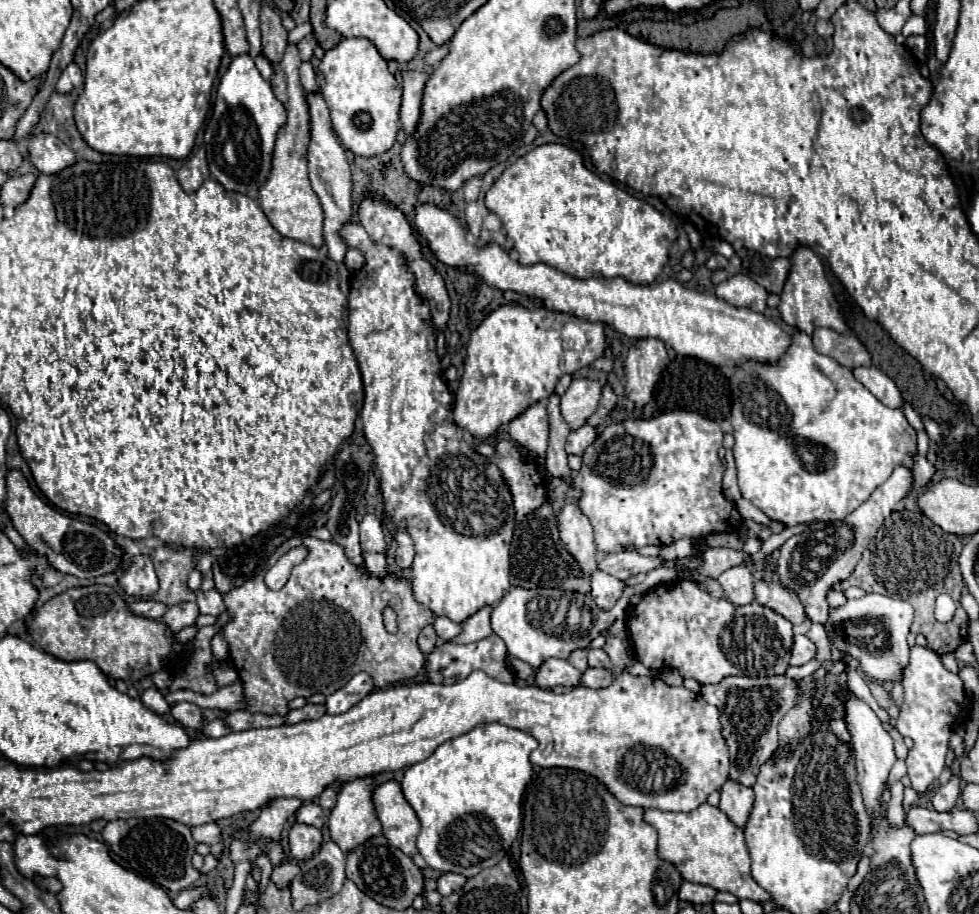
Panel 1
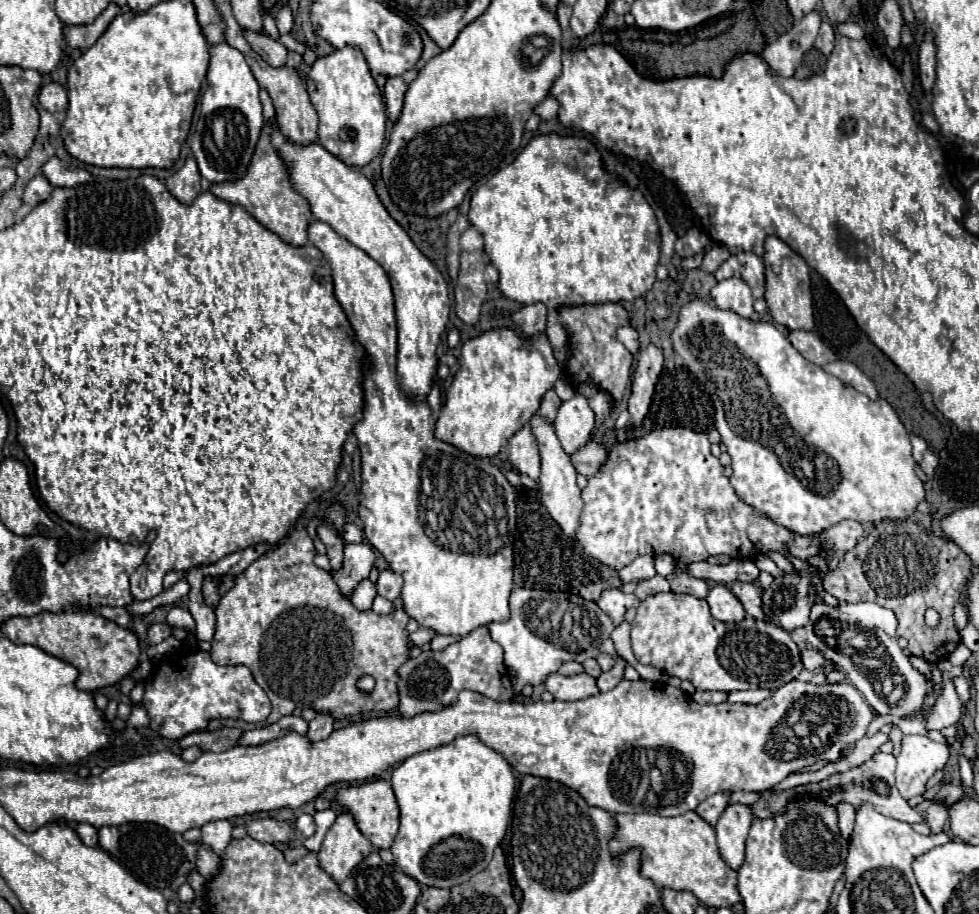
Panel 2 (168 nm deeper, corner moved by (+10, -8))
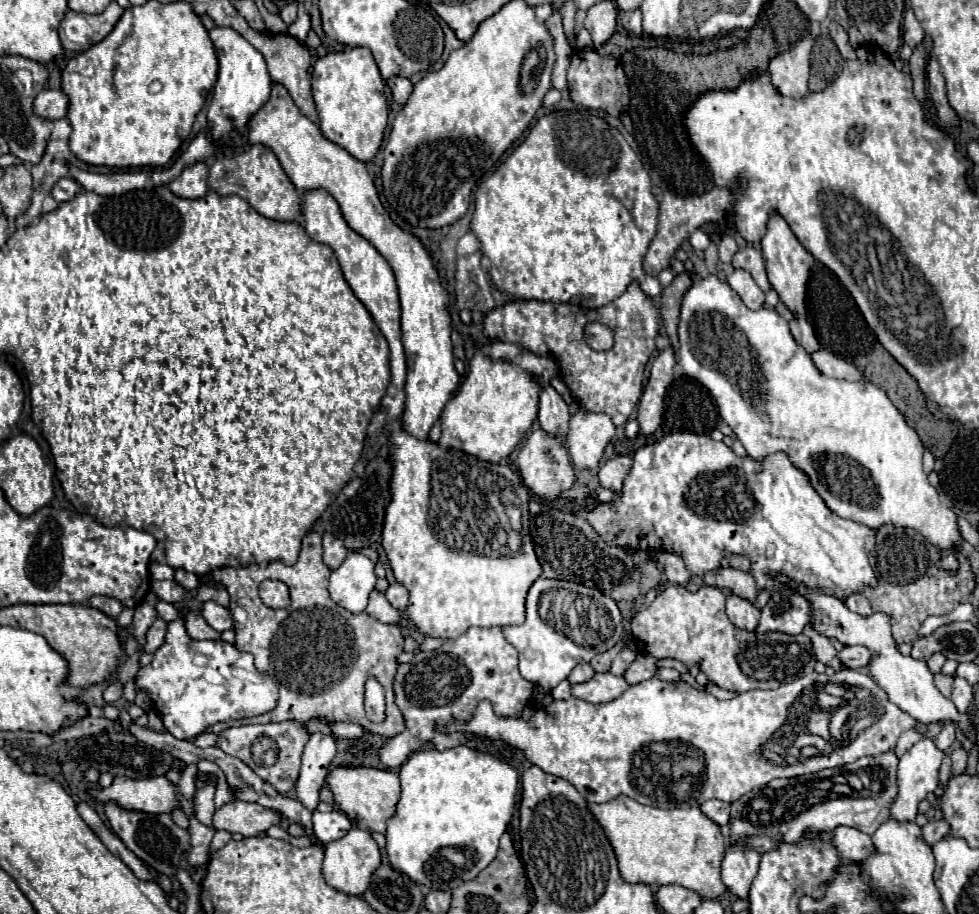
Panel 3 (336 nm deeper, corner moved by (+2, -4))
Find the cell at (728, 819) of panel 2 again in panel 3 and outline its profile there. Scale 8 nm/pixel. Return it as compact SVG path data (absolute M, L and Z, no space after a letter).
M744 844L726 848L726 856L722 860L722 882L738 898L746 898L750 884L758 872L758 862L760 854L754 848L744 848Z

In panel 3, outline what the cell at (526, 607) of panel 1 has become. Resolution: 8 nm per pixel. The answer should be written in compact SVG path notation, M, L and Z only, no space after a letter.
M538 578L526 596L526 622L502 630L506 640L518 650L520 674L528 682L552 690L568 678L576 664L590 662L592 656L618 644L622 638L622 614L616 602L596 588Z

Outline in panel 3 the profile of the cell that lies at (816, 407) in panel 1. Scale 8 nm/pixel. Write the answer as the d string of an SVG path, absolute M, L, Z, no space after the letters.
M708 276L704 278L702 282L694 284L682 298L682 314L680 314L680 326L678 326L678 336L680 336L680 348L676 352L676 362L682 366L684 374L688 374L690 378L698 380L702 386L706 386L710 390L710 394L714 396L716 404L718 404L718 412L722 416L722 420L732 428L732 432L736 434L736 438L742 442L742 446L746 448L748 456L756 462L768 458L770 454L776 454L776 452L786 452L790 462L800 468L810 484L814 486L814 490L820 494L820 498L824 500L824 504L834 512L838 514L840 518L850 518L854 522L860 522L860 524L866 524L870 528L880 528L884 524L894 524L894 526L906 526L906 528L914 528L918 530L924 538L928 538L932 544L936 544L940 550L942 550L942 568L946 570L956 570L958 568L958 562L952 554L952 548L960 542L960 532L958 532L958 526L956 526L956 514L946 508L942 502L940 502L940 496L938 492L934 490L934 486L928 482L928 476L926 472L922 470L922 452L924 452L924 446L916 434L914 428L910 428L904 420L904 416L898 412L898 408L888 400L886 392L882 388L876 388L874 384L870 382L848 382L848 380L838 380L838 378L828 378L824 376L822 372L818 372L818 368L814 366L812 358L808 352L804 352L804 348L800 348L800 344L796 344L796 340L792 338L790 334L790 328L788 328L788 322L778 316L776 310L768 310L768 308L760 308L760 310L748 310L744 306L744 302L740 300L740 296L722 280L718 280L716 276Z

